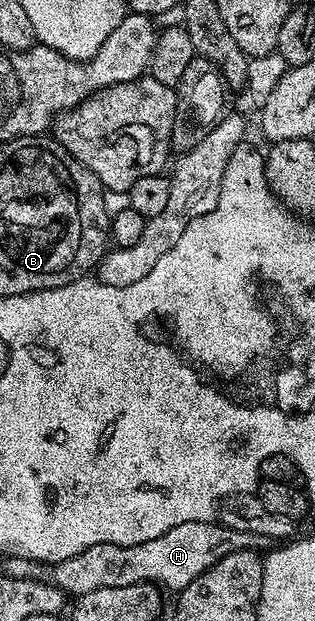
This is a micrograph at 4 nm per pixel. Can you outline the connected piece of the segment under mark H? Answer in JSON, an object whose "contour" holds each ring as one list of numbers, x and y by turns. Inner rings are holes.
{"contour":[[214,521,180,523,180,527,172,527,172,531,164,531,164,535,148,539,148,543,100,543,96,547,88,547,88,551,80,555,72,555,72,559,51,564,48,581,63,593,75,598,84,596,88,591,100,591,100,587,132,587,132,583,149,583,166,591,180,591,188,587,192,579,204,575,208,567,220,563,224,555,232,555,232,551,241,549,266,551,271,545,269,537,232,531,227,525]]}

